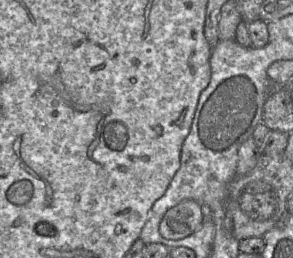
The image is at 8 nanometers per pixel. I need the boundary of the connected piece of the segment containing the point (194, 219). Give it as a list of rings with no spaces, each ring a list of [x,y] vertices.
[[[186,199],[165,213],[159,230],[164,238],[179,240],[196,232],[202,223],[203,208],[196,201]]]

